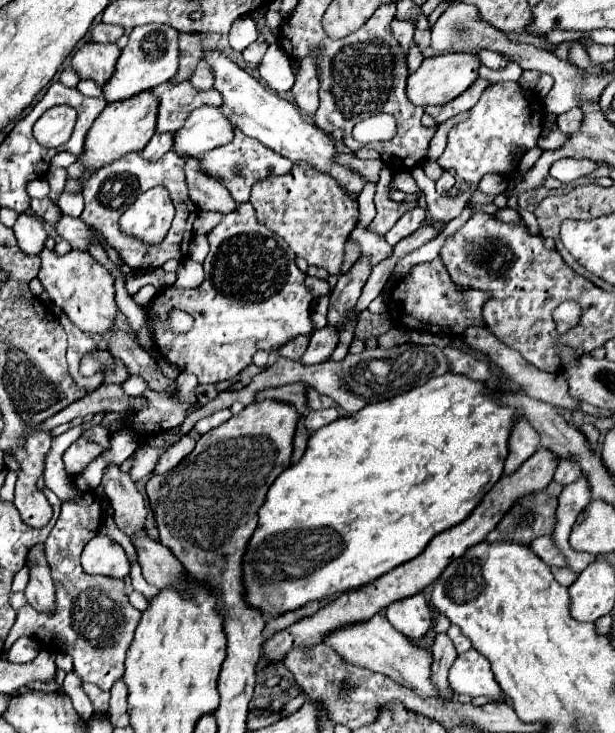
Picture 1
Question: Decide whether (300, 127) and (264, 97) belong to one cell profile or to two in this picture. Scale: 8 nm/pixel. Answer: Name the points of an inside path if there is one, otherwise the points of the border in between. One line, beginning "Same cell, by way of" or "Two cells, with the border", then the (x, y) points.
Same cell, by way of (279, 116)

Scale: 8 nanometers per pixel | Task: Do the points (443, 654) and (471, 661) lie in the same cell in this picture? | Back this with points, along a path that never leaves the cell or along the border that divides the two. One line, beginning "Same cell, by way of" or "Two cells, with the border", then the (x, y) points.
Two cells, with the border (454, 695), (453, 688), (448, 680), (448, 674), (458, 654)

